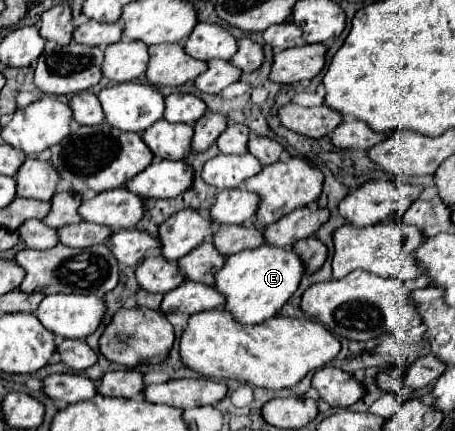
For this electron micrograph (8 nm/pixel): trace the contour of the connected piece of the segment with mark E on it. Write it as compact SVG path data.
M263 244L253 250L241 250L227 258L225 266L215 276L215 286L225 294L225 310L229 310L239 322L259 324L275 316L285 302L295 294L305 274L303 260L293 252L291 246L279 248Z

